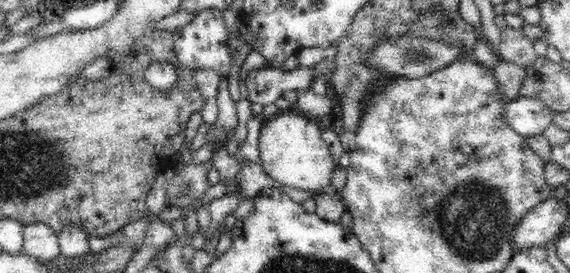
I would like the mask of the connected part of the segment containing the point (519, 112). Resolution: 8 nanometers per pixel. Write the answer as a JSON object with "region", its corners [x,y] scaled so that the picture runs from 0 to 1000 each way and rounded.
{"region":[[[907,355],[893,370],[884,425],[895,469],[923,502],[951,491],[972,454],[972,414],[944,359]]]}

